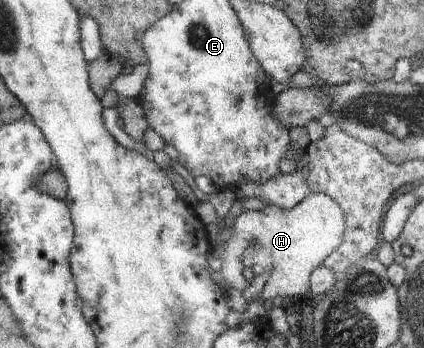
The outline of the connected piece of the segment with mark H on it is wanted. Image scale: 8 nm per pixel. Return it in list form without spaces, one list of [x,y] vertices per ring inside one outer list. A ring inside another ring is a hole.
[[[311,191],[299,205],[288,210],[271,203],[266,203],[264,210],[246,209],[235,219],[235,223],[231,223],[231,237],[224,246],[226,253],[222,274],[227,287],[240,292],[244,289],[252,291],[256,287],[263,300],[275,299],[279,295],[289,301],[294,300],[296,295],[305,295],[309,291],[309,275],[341,245],[346,226],[343,208],[332,196],[323,192]]]

